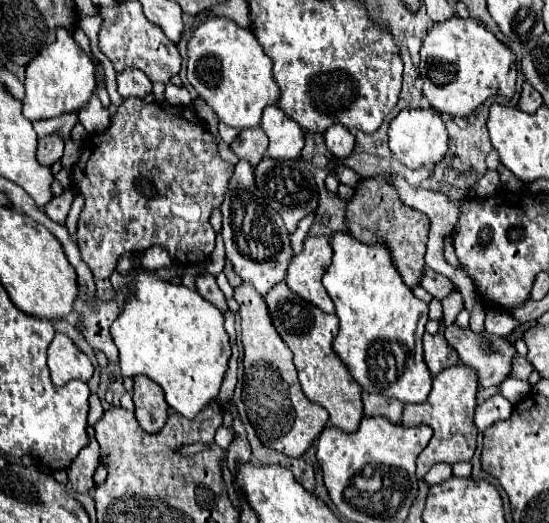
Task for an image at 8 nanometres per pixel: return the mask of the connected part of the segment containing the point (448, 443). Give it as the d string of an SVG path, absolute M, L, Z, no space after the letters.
M457 364L455 368L445 368L433 378L433 390L423 404L407 404L403 410L403 424L417 426L427 424L435 430L429 446L417 458L417 478L423 478L427 470L437 462L469 462L475 452L477 426L473 424L475 414L475 394L477 394L477 372L473 372L467 364Z

